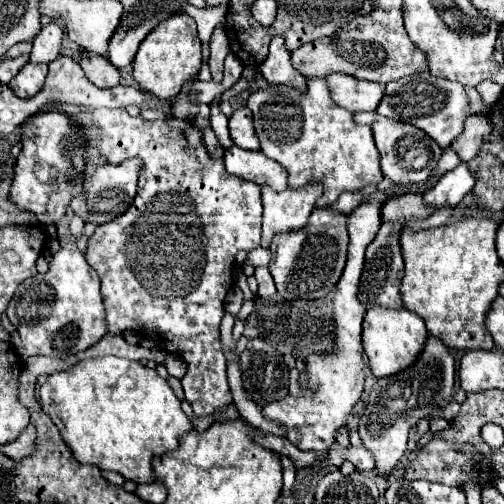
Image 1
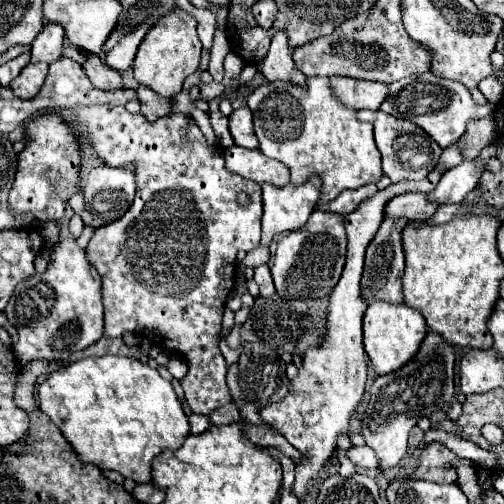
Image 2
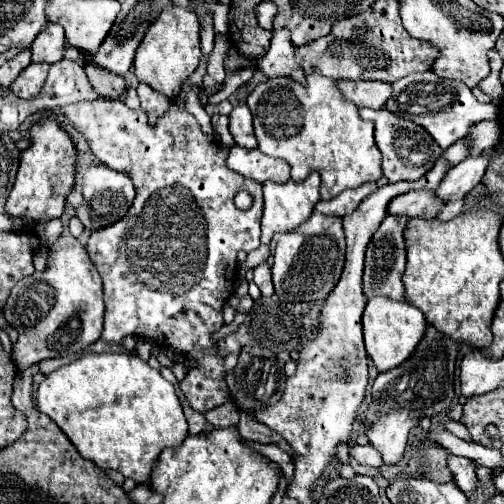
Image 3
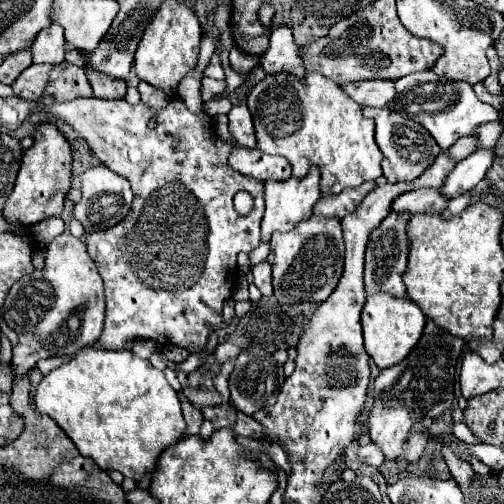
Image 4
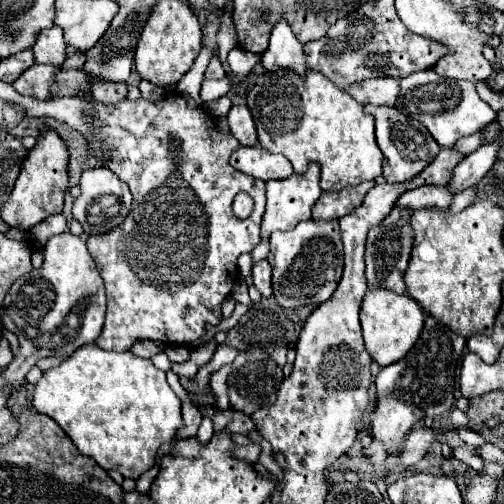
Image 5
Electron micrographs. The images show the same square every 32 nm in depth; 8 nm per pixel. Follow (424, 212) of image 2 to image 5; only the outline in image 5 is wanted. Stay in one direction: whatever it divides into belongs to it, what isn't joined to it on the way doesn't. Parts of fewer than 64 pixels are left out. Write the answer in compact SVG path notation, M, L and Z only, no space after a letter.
M422 186L408 190L396 200L396 206L404 206L410 210L420 210L420 208L438 208L446 210L452 202L454 194L448 192L446 186Z

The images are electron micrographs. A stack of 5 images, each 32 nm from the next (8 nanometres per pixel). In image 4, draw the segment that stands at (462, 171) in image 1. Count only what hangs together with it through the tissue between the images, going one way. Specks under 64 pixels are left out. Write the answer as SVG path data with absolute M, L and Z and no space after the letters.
M478 150L472 156L458 162L458 166L448 174L448 180L444 180L440 192L448 198L456 198L468 190L472 190L490 168L494 160L494 150Z

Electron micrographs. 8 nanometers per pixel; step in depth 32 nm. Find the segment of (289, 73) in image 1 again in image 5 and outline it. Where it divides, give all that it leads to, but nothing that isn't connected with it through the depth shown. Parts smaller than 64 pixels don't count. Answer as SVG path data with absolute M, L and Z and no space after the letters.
M282 18L270 36L270 46L262 54L262 66L266 70L286 68L296 72L298 76L306 74L306 54L302 44L296 40L290 24Z

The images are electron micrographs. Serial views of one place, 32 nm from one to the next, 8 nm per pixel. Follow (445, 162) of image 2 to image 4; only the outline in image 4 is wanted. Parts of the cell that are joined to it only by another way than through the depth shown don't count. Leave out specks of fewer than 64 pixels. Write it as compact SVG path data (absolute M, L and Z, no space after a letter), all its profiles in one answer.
M474 135L464 136L448 150L448 156L452 156L452 160L460 162L460 160L464 160L464 156L470 156L474 152L474 148L476 148Z

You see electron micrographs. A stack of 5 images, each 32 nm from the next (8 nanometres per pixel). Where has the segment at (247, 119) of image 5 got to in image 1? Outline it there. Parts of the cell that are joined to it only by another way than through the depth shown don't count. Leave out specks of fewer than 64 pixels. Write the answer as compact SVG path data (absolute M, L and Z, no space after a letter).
M246 106L238 108L230 116L228 128L230 128L230 136L236 146L240 146L244 150L260 150L258 136L254 132L254 124L252 124L252 112Z

